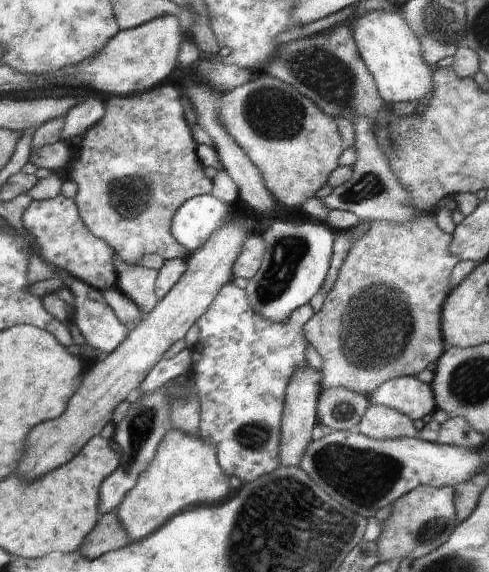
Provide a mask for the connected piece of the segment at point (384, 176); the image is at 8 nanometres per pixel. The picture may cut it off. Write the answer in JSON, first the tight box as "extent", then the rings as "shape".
{"extent":[324,114,416,224],"shape":[[[358,114],[358,116],[354,116],[352,124],[356,151],[356,161],[352,165],[352,176],[344,184],[333,188],[332,192],[324,198],[326,208],[353,212],[364,224],[376,220],[402,224],[402,222],[412,220],[416,211],[412,208],[410,194],[398,182],[396,173],[392,172],[392,168],[390,168],[390,162],[388,162],[386,154],[374,138],[375,122],[366,118],[366,116],[362,116],[362,114]]]}

